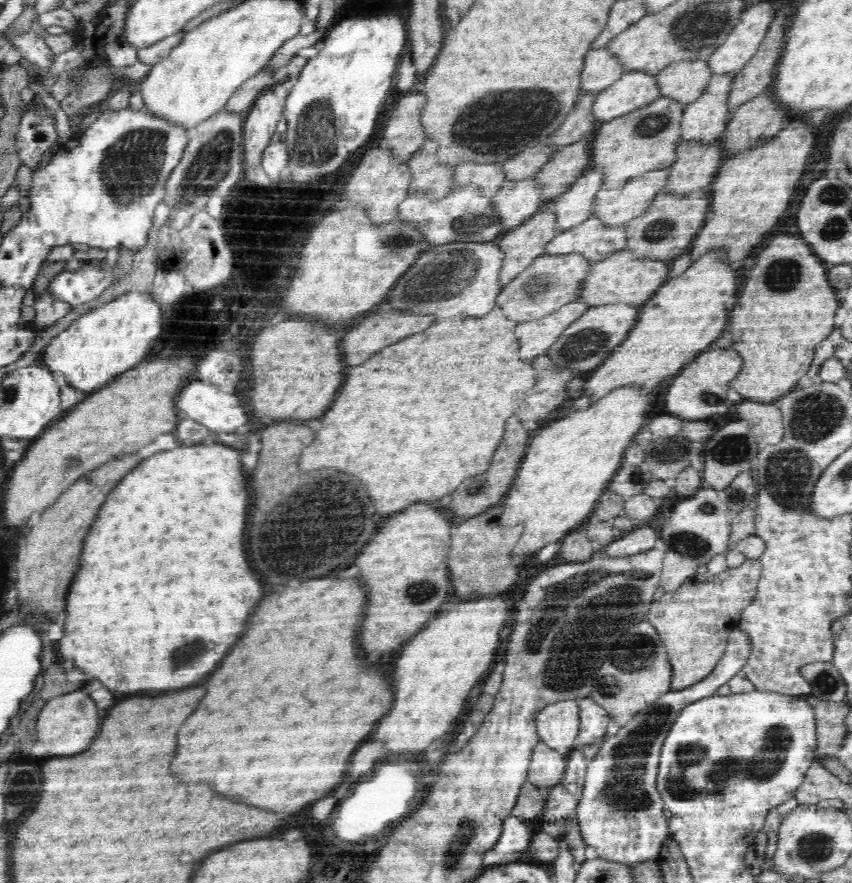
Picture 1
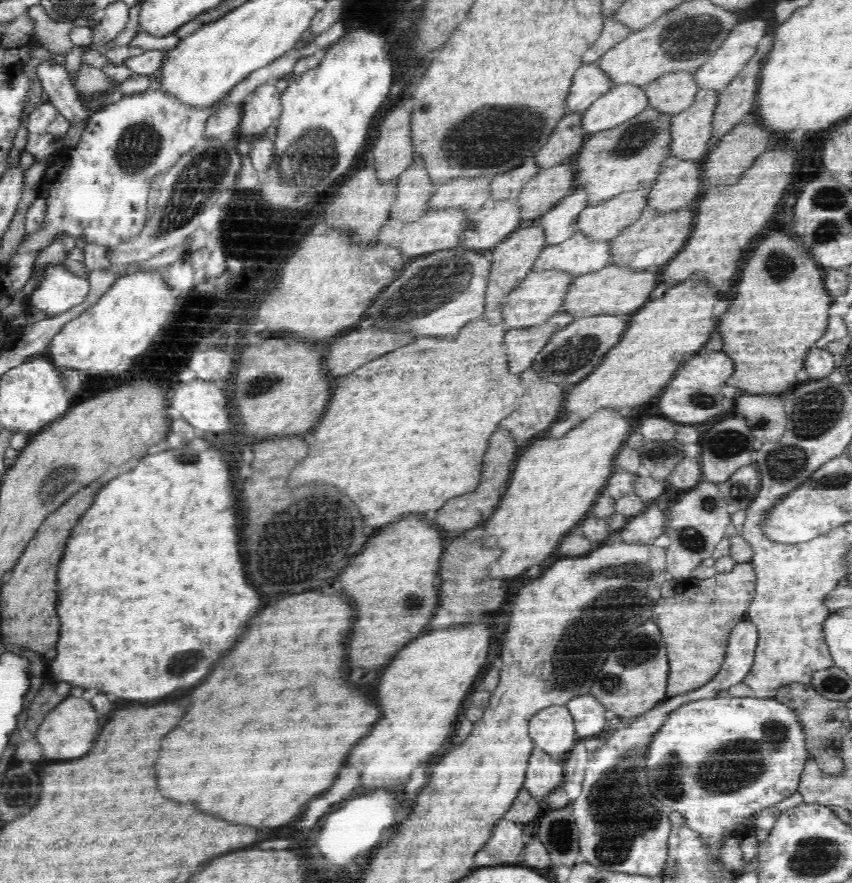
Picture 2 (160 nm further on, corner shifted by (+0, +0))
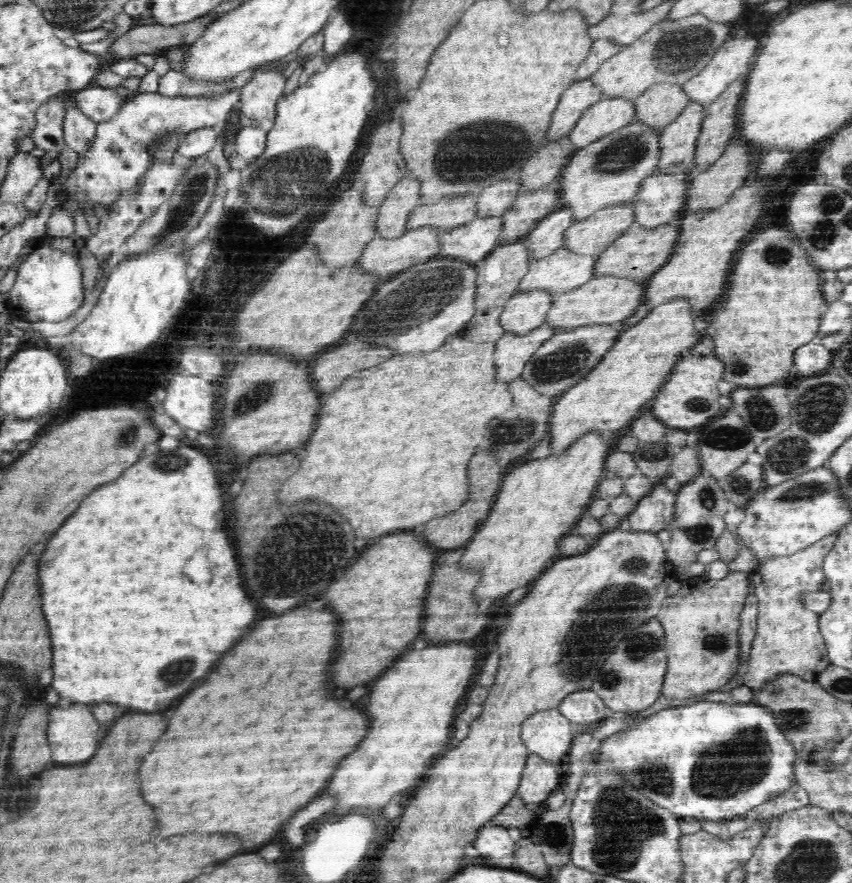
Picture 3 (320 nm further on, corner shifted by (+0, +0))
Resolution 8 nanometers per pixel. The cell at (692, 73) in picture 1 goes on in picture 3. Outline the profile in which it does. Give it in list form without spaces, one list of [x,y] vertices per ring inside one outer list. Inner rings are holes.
[[[656,84],[635,101],[635,121],[652,128],[668,126],[688,106],[691,100],[680,85]]]

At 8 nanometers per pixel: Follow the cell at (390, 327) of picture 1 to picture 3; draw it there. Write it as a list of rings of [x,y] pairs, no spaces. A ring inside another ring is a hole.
[[[350,342],[318,358],[312,370],[312,380],[316,382],[318,392],[332,394],[350,374],[376,366],[392,356],[394,352],[386,348],[374,348],[362,342]]]

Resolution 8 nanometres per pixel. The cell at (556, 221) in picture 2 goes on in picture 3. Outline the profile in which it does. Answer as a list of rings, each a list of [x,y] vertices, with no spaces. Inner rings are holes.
[[[567,206],[558,207],[538,221],[534,230],[531,230],[524,239],[528,260],[531,262],[550,256],[556,249],[562,247],[564,234],[573,222],[571,210]]]

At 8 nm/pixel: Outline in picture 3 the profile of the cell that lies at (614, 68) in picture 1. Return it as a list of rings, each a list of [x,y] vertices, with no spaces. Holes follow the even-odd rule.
[[[591,78],[574,82],[562,93],[558,106],[552,113],[552,120],[542,146],[548,142],[558,142],[560,138],[568,136],[582,113],[602,99],[602,91],[594,86]]]

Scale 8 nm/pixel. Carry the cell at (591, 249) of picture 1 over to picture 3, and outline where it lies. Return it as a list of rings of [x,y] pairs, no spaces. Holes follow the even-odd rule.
[[[562,246],[550,256],[530,262],[517,292],[545,290],[555,296],[574,290],[594,278],[593,268],[597,258],[598,255],[574,254]]]

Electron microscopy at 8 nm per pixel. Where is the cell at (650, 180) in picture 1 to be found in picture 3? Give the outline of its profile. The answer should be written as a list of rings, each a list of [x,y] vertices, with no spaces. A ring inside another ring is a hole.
[[[626,202],[574,221],[564,234],[563,246],[574,254],[599,255],[633,225],[634,209],[633,202]]]

